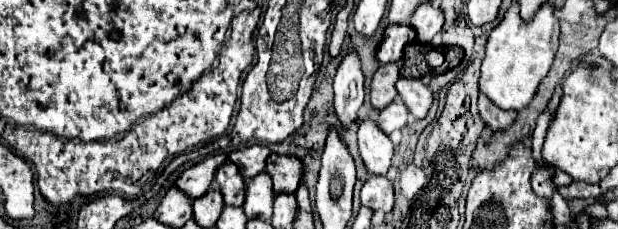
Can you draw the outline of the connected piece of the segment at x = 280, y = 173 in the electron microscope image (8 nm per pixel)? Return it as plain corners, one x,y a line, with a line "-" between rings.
271,154
265,172
273,178
275,194
293,194
301,182
301,162
289,156

